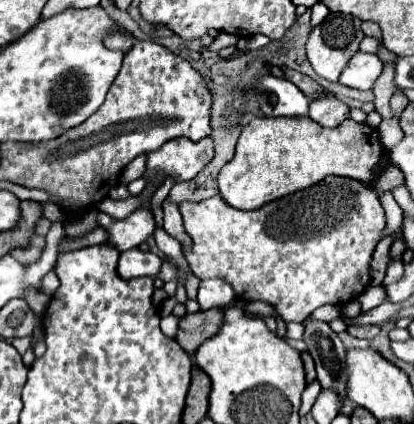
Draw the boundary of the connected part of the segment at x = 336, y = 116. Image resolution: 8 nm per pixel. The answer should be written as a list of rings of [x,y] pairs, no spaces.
[[[321,96],[311,100],[311,108],[309,108],[309,118],[315,120],[317,124],[325,126],[325,128],[335,128],[339,126],[343,120],[349,118],[349,106],[343,104],[341,100],[337,100],[335,96]]]

